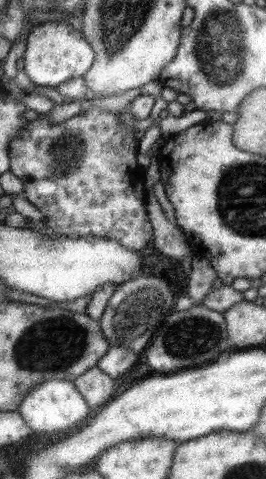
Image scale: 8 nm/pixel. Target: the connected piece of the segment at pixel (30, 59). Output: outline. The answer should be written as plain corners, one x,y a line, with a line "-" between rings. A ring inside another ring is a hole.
46,22
32,27
23,54
25,73
37,85
58,87
64,81
83,75
92,67
95,51
83,33
69,22

